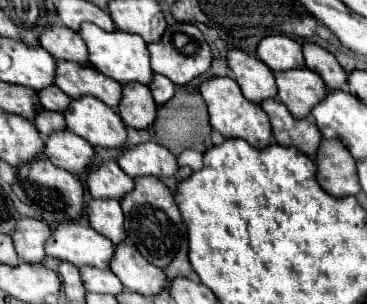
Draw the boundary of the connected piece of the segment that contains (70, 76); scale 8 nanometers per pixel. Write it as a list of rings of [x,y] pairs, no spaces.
[[[66,60],[58,62],[56,86],[60,86],[60,90],[72,100],[94,96],[114,110],[118,110],[118,100],[122,98],[122,84],[106,78],[104,74],[98,74],[98,70],[94,70],[92,66],[80,66]]]

